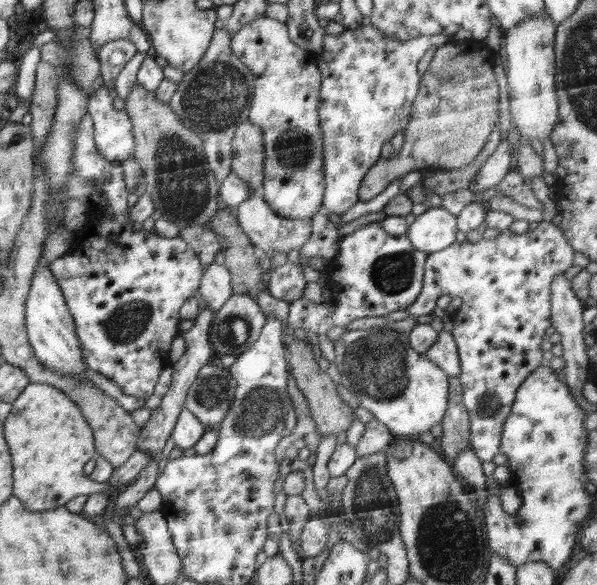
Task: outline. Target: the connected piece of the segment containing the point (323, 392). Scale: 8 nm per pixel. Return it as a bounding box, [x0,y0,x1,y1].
[283,334,354,438]

